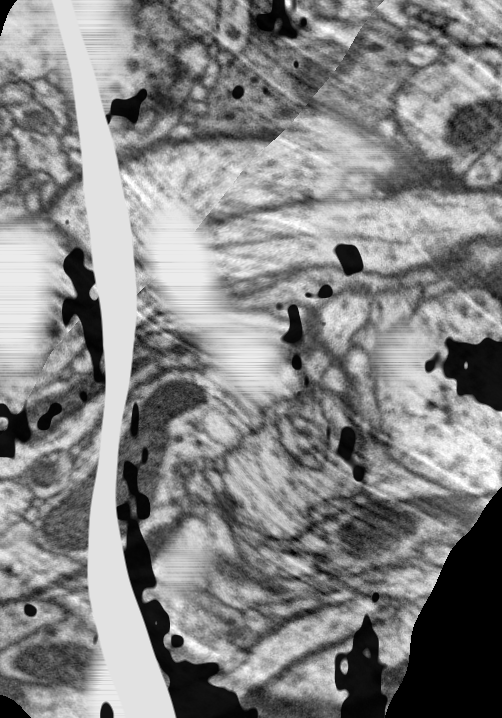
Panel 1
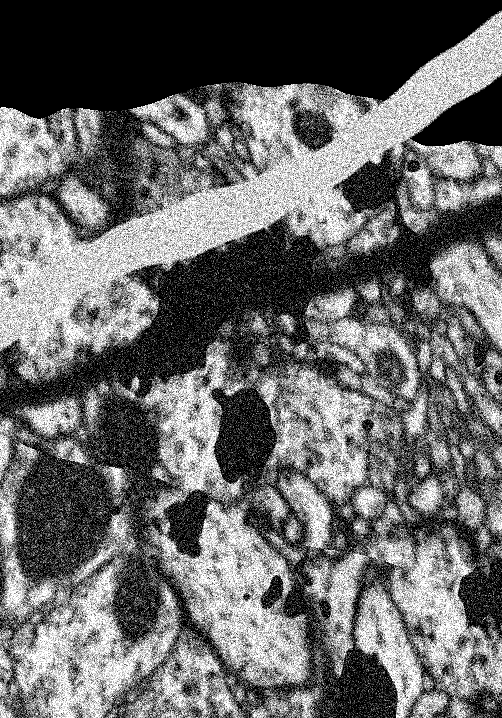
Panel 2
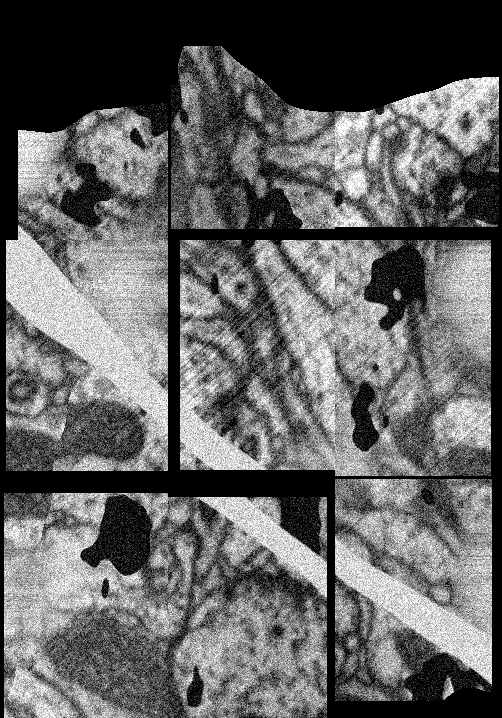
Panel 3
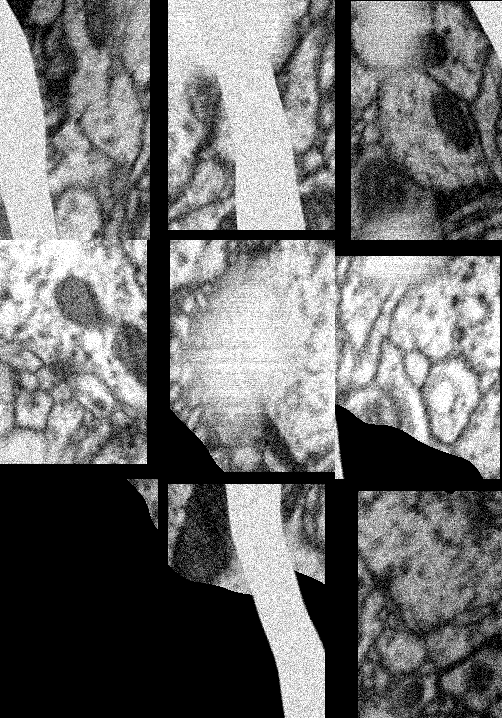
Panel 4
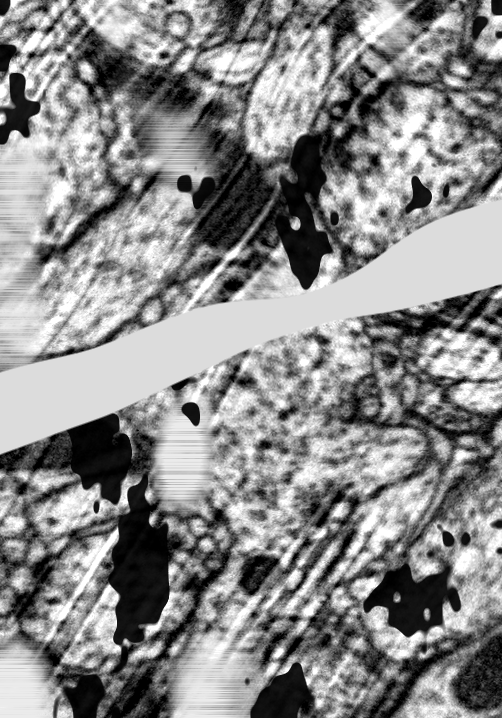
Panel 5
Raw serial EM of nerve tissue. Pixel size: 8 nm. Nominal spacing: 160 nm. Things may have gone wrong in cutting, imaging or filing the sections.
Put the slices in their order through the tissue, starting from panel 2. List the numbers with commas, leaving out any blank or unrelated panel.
2, 5, 4, 3, 1

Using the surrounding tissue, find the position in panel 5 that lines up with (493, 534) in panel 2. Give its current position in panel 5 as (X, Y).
(184, 636)

